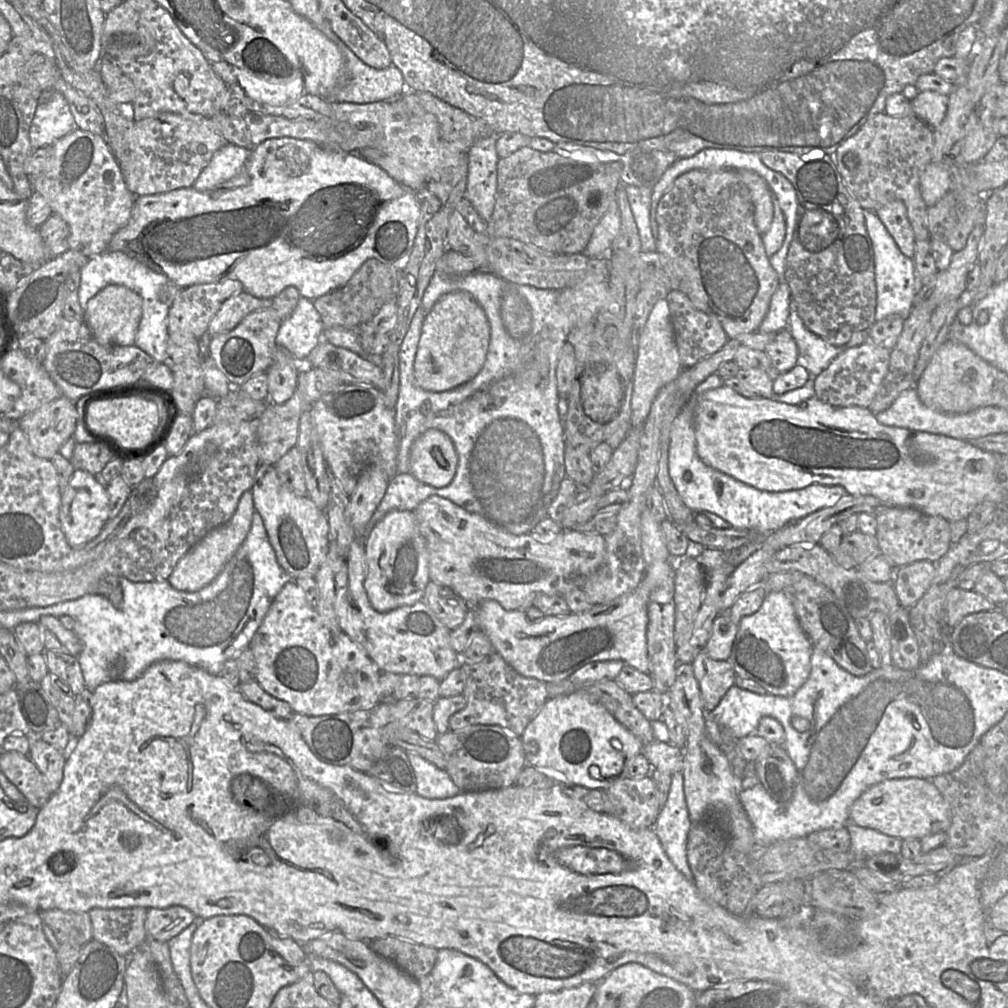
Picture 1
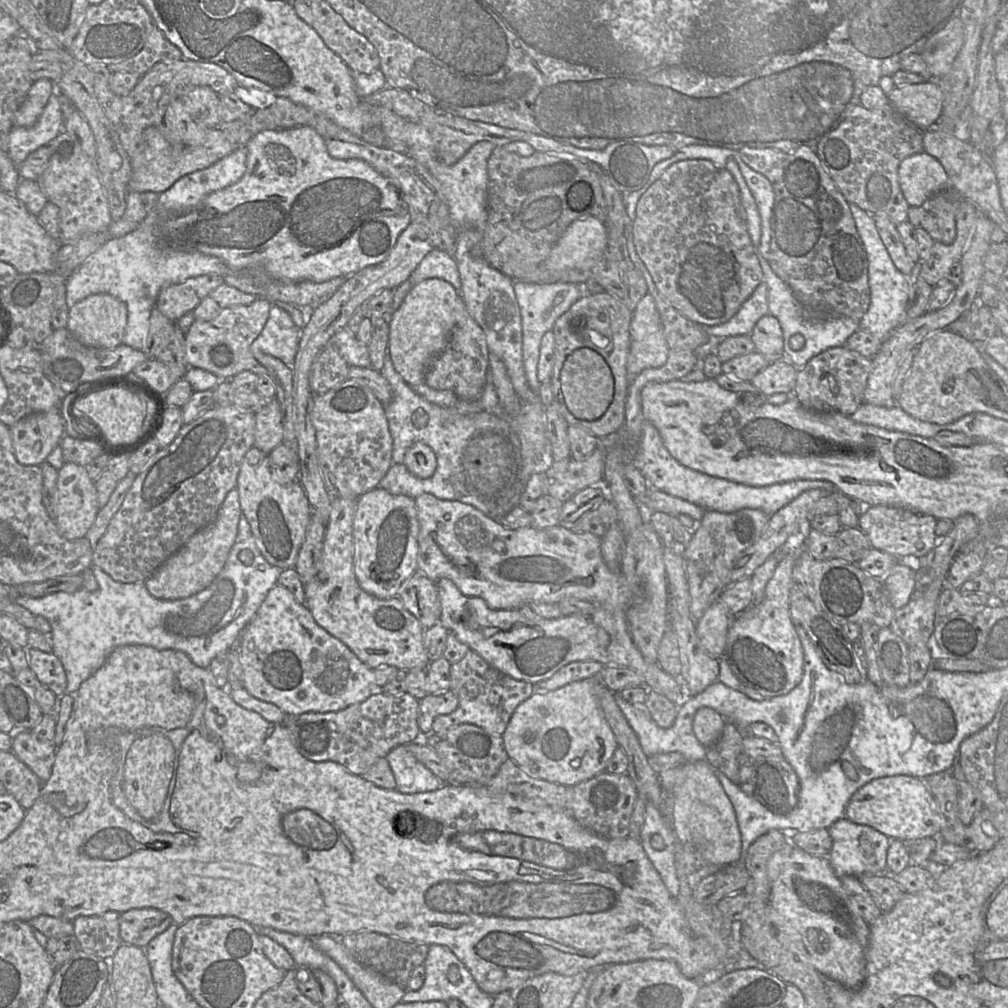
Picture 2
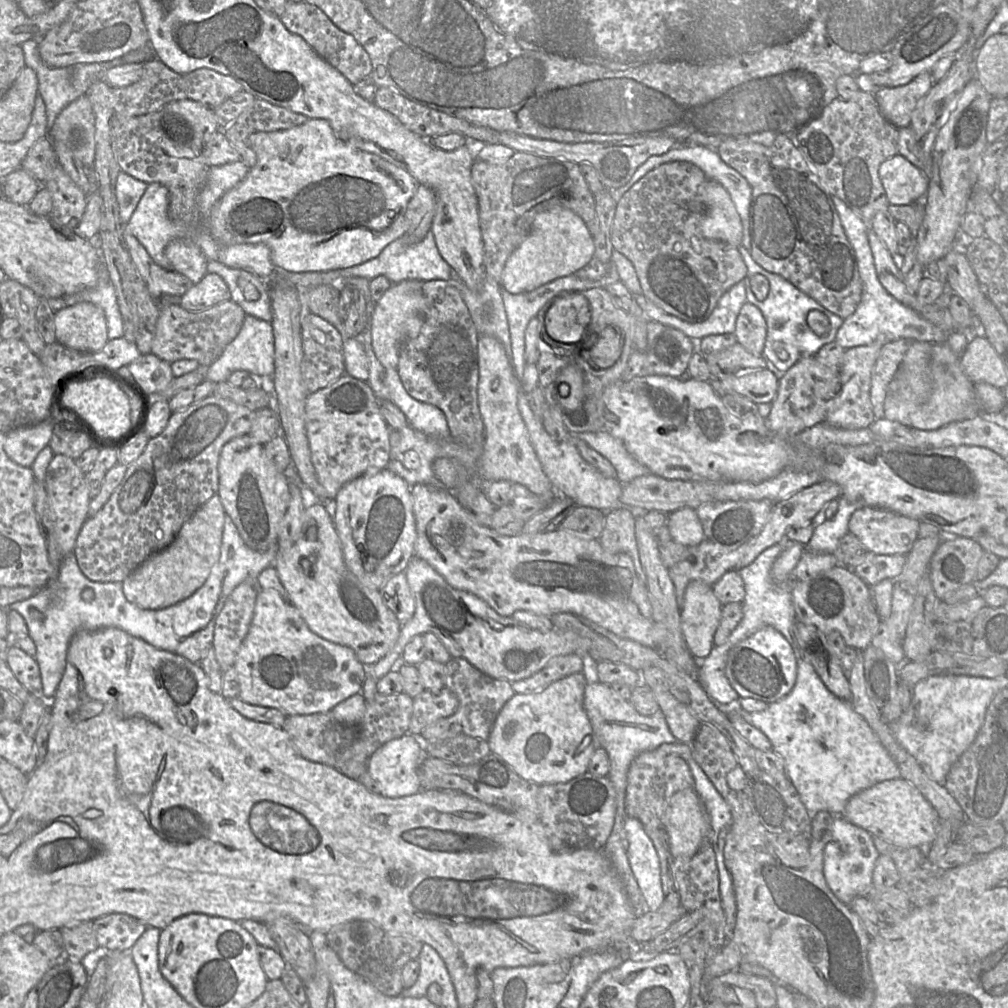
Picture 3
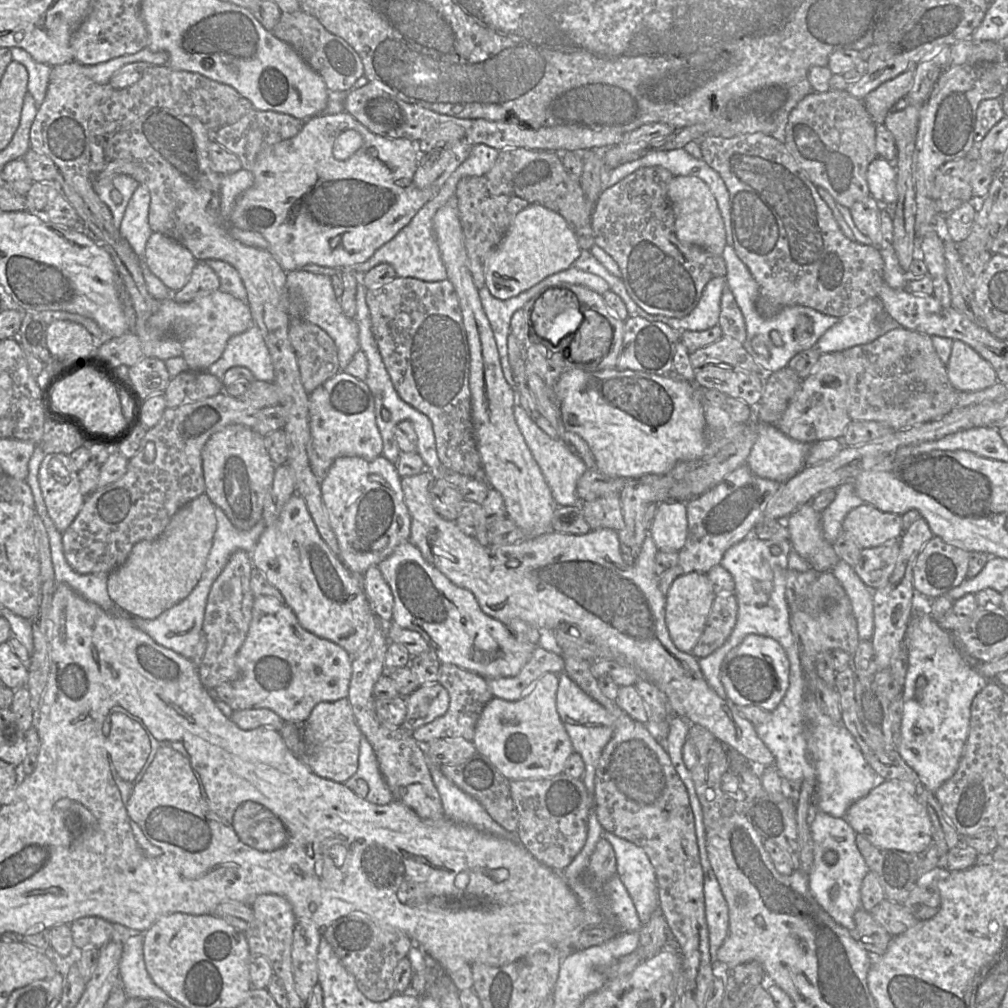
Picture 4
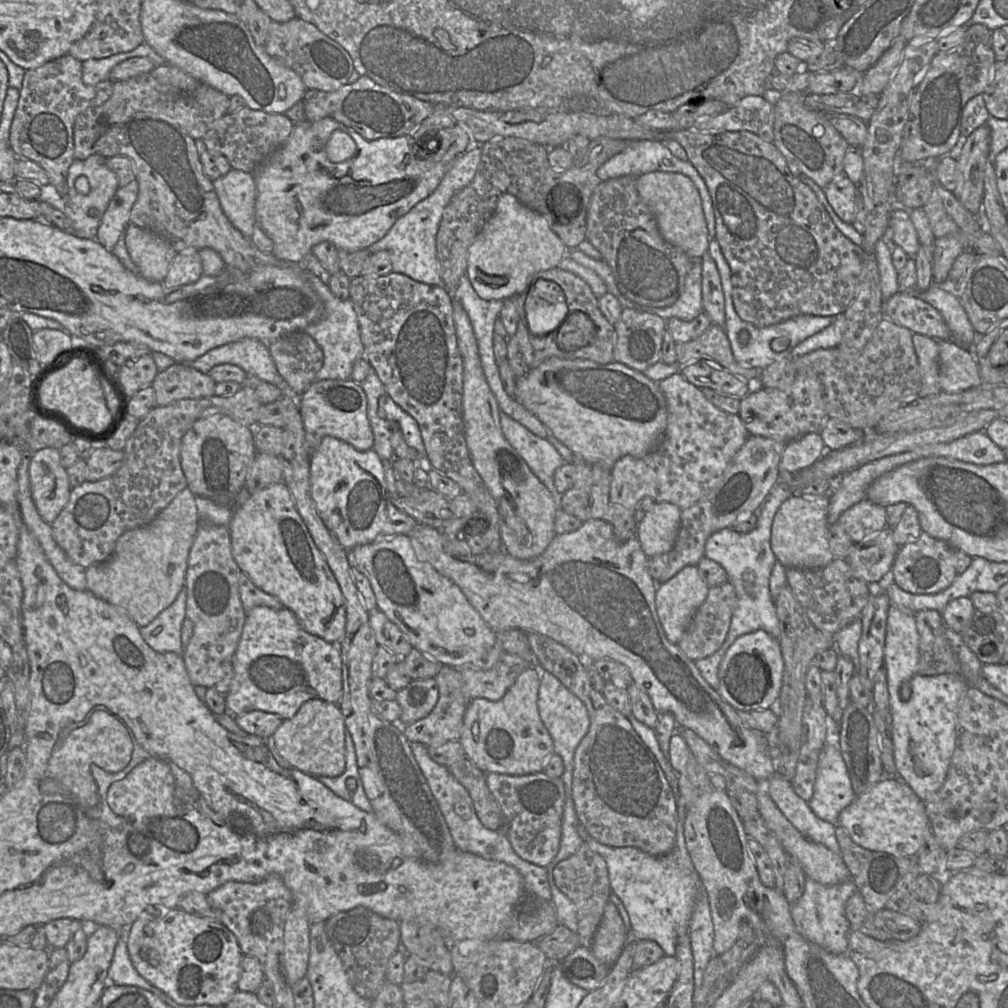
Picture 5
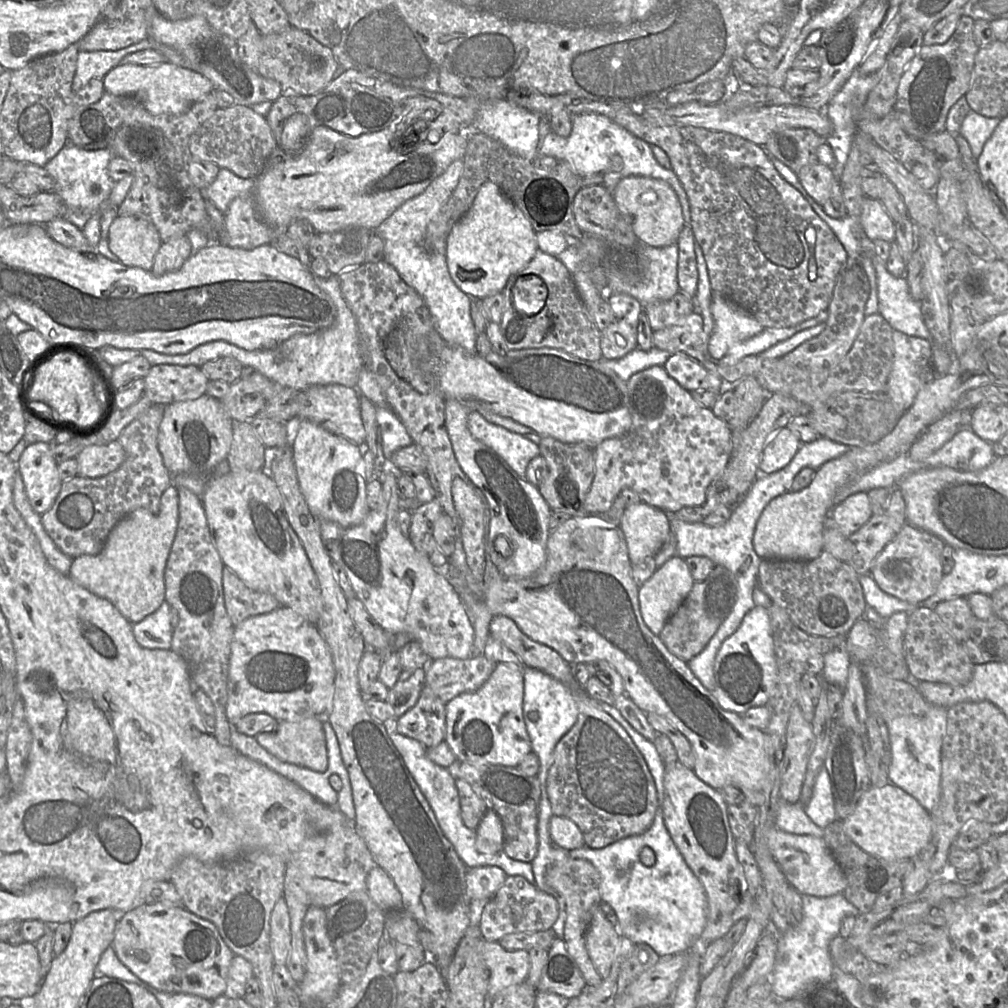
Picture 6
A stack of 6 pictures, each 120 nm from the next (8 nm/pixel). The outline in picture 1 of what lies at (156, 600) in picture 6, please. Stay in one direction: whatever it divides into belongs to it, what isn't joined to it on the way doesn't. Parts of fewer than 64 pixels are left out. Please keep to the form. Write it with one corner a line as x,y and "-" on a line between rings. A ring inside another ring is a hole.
246,491
240,497
232,517
208,532
178,561
167,579
169,584
179,591
196,592
211,583
245,540
254,513
253,495
251,491

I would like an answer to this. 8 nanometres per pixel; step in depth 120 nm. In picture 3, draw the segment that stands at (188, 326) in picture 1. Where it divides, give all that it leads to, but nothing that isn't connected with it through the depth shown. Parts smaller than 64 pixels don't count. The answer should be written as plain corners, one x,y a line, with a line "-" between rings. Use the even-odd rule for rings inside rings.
122,226
122,238
150,295
156,300
164,295
181,297
185,294
193,283
179,273
158,266
138,240
124,232
124,227

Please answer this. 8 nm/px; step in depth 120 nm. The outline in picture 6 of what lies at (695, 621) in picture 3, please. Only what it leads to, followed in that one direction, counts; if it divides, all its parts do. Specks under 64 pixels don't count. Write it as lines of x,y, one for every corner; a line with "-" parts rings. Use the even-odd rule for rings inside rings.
674,556
639,586
639,605
647,627
659,635
667,620
691,591
693,579
685,560

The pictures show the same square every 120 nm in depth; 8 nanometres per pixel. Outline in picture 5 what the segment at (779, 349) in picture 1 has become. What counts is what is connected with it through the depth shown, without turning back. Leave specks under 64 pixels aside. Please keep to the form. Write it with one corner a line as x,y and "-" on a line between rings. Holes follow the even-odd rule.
708,254
693,260
699,260
701,264
703,311
712,323
724,327
725,297
717,266

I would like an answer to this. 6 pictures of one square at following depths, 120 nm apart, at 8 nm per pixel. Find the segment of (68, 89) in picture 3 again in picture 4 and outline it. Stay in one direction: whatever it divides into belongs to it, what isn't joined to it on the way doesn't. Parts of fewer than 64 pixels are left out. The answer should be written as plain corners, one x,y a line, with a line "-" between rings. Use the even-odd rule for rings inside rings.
19,47
10,48
12,59
28,71
27,92
34,97
36,106
45,98
52,66
35,61
31,55

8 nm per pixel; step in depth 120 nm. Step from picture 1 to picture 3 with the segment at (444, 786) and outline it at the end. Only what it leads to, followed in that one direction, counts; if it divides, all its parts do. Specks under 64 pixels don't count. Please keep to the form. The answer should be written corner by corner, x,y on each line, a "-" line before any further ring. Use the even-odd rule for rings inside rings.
407,733
386,742
377,749
369,758
367,772
378,782
381,795
388,798
409,796
422,790
418,768
425,757
424,749
416,741
414,735

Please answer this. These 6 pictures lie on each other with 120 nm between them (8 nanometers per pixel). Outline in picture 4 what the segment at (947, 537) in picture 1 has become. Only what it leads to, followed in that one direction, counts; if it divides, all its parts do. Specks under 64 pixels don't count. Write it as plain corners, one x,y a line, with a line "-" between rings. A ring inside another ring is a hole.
863,503
848,512
843,520
842,529
849,533
861,548
878,547
897,541
904,532
901,515
884,512
869,503

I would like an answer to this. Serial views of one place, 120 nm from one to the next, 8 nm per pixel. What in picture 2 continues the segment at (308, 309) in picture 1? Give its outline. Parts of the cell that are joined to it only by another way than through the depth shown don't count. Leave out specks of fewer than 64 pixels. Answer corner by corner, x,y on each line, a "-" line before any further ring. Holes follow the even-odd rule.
272,304
269,318
251,344
251,352
265,353
292,366
299,348
301,328
297,327
290,314
277,304

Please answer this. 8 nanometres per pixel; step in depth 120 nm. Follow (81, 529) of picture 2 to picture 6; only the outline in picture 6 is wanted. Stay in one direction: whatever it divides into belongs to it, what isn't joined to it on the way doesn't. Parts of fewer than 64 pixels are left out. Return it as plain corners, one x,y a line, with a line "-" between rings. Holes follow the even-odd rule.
36,442
28,445
16,462
33,509
40,515
48,511
57,498
61,487
53,444

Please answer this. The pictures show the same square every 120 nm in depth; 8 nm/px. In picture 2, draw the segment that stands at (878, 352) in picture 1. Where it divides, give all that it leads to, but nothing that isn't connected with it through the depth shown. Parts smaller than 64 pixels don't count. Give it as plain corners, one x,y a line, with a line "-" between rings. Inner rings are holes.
845,347
831,348
812,358
798,373
791,394
807,410
851,416
863,404
872,361

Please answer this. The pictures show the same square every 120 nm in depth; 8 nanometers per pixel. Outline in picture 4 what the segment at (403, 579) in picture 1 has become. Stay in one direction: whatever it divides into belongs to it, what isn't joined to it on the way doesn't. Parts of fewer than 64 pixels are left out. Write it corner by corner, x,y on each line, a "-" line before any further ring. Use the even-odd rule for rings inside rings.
383,455
373,460
356,456
337,458
320,482
320,487
328,521
340,547
339,556
352,573
362,575
368,568
389,557
398,545
410,540
411,516
404,502
401,476
395,463

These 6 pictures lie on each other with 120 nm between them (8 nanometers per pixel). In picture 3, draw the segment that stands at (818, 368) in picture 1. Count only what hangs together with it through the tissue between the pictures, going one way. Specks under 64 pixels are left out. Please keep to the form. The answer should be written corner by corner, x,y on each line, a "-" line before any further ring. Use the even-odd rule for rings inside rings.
739,247
739,251
748,271
745,279
747,303
754,305
761,311
767,324
767,339
761,354
766,363
773,364
777,370
785,373
787,371
785,365
790,361
795,364
802,358
814,356
824,345
835,341
844,319
821,306
781,276
764,270
752,259
745,248
-
812,310
819,311
827,317
829,321
828,333
817,335
808,327
806,318
-
778,349
784,349
788,353
786,361
781,362
774,356
774,351

